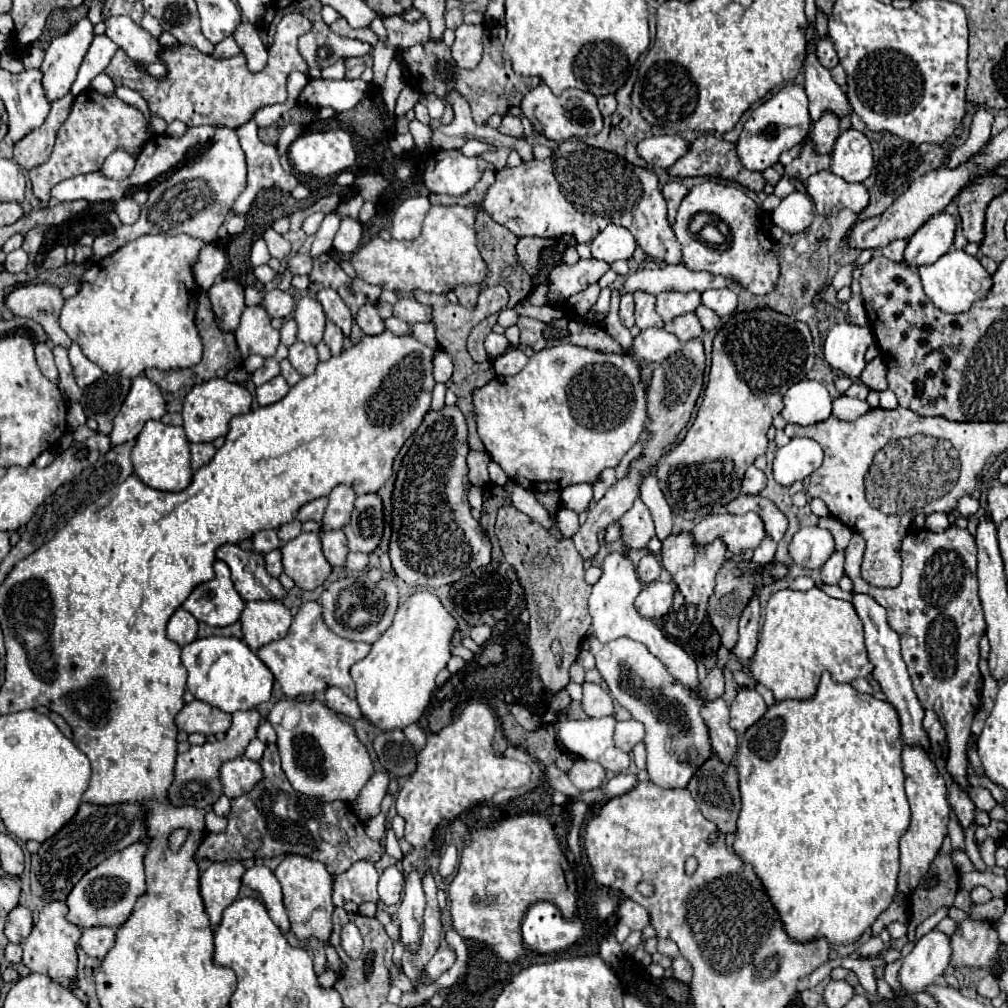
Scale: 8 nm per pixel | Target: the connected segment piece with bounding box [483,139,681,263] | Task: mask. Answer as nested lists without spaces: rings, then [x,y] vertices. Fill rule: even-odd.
[[[579,139],[563,141],[545,161],[521,163],[513,169],[497,171],[495,183],[485,195],[485,211],[517,237],[561,237],[573,235],[577,243],[589,243],[607,223],[627,227],[641,249],[659,261],[681,263],[681,243],[669,221],[665,199],[653,171],[635,169],[625,159],[589,147]]]

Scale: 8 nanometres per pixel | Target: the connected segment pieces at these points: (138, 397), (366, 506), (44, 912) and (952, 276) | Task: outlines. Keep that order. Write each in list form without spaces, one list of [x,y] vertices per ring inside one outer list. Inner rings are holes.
[[[145,375],[133,379],[131,389],[121,405],[121,411],[113,419],[113,431],[109,435],[111,447],[117,447],[125,441],[133,441],[145,421],[161,419],[165,415],[165,401],[155,383],[151,383]]]
[[[377,493],[359,495],[355,499],[355,509],[351,515],[351,525],[347,525],[343,531],[349,541],[351,551],[361,553],[373,553],[383,537],[383,501]]]
[[[53,901],[45,905],[39,913],[39,923],[33,927],[31,935],[21,941],[23,947],[23,965],[31,973],[41,973],[47,975],[49,979],[57,981],[59,985],[67,987],[71,993],[75,993],[85,1005],[87,1005],[87,995],[77,987],[77,943],[81,937],[81,929],[65,919],[67,915],[67,905],[61,901]]]
[[[949,249],[941,261],[921,267],[919,277],[923,281],[923,289],[933,305],[945,313],[965,313],[971,309],[975,301],[981,301],[989,295],[993,287],[993,277],[983,269],[983,265],[969,253],[959,249]]]

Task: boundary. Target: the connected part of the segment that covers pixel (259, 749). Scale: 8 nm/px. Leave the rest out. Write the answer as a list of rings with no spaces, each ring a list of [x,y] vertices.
[[[255,737],[253,741],[249,741],[249,745],[247,745],[247,749],[245,749],[245,757],[253,759],[253,761],[259,761],[261,755],[263,755],[263,749],[265,749],[265,745]]]

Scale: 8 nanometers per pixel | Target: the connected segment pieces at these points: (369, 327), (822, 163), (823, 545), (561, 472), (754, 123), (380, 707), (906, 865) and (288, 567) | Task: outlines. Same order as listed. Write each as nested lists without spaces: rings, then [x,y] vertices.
[[[367,303],[361,307],[361,311],[357,313],[357,323],[365,335],[379,335],[385,331],[383,319],[379,317],[375,303]]]
[[[811,141],[803,147],[803,153],[789,165],[785,167],[785,171],[793,177],[795,173],[801,175],[801,181],[805,181],[809,175],[821,171],[821,169],[829,169],[829,163],[831,163],[831,157],[829,155],[817,155],[813,151],[813,145]]]
[[[803,527],[789,545],[793,563],[805,569],[819,569],[835,551],[833,535],[821,527]]]
[[[645,329],[639,333],[639,337],[633,339],[633,351],[635,357],[629,355],[615,355],[615,353],[601,353],[601,351],[591,351],[591,349],[581,349],[575,345],[555,345],[543,351],[537,351],[529,363],[525,365],[525,369],[513,377],[495,377],[493,381],[489,381],[487,385],[475,389],[473,393],[473,407],[475,407],[475,419],[477,419],[477,431],[479,437],[487,449],[487,453],[491,455],[491,459],[495,463],[499,463],[499,467],[507,473],[507,477],[511,481],[515,481],[517,485],[529,489],[529,491],[551,491],[551,489],[565,489],[567,485],[575,485],[575,483],[591,483],[603,469],[607,467],[617,467],[617,463],[623,459],[623,455],[641,439],[641,433],[645,429],[645,421],[647,421],[647,401],[645,401],[645,387],[639,379],[639,363],[661,363],[665,361],[671,353],[677,353],[683,349],[683,343],[669,331],[665,329]]]
[[[787,85],[777,95],[761,103],[745,121],[745,127],[737,141],[737,157],[741,165],[749,171],[765,171],[779,161],[783,151],[801,143],[809,133],[809,101],[801,85]]]
[[[425,589],[415,591],[397,609],[393,625],[373,643],[369,655],[351,667],[363,717],[381,731],[405,729],[407,725],[417,723],[431,703],[437,673],[451,659],[451,637],[455,629],[457,621],[433,593]]]
[[[903,745],[901,751],[903,761],[903,773],[905,773],[905,791],[911,803],[911,825],[905,831],[905,835],[899,841],[901,849],[901,871],[899,871],[899,891],[903,895],[909,895],[919,879],[927,873],[931,861],[935,859],[945,835],[947,835],[947,823],[949,823],[949,803],[947,803],[947,789],[945,779],[937,771],[931,755],[919,747],[919,745]]]
[[[301,533],[281,547],[283,571],[297,587],[315,589],[331,573],[331,565],[321,551],[319,533]]]

